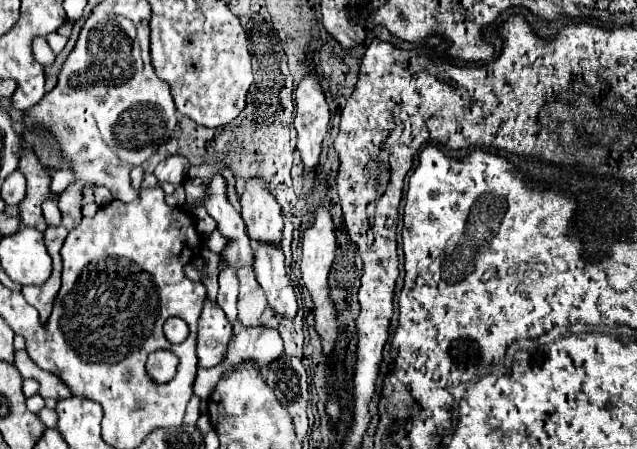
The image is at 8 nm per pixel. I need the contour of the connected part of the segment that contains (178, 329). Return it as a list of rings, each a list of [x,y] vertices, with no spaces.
[[[168,319],[164,323],[164,335],[172,343],[182,343],[188,337],[188,325],[182,319]]]

